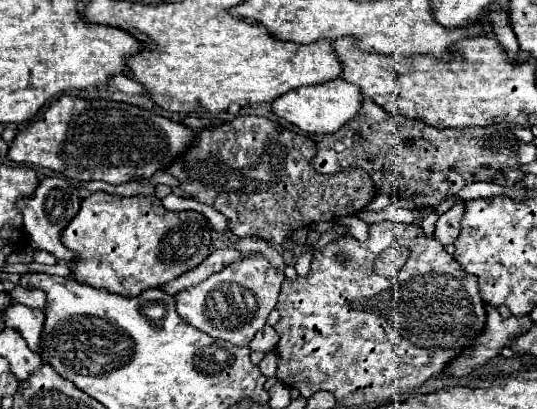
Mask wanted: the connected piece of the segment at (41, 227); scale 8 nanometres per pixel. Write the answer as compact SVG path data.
M46 177L46 179L42 179L38 183L36 191L30 197L24 197L24 199L16 201L16 209L24 217L24 231L26 231L28 239L30 239L30 245L34 249L44 249L44 251L52 253L58 261L66 261L66 263L76 259L76 255L60 243L60 231L70 223L70 219L80 209L78 189L68 179L64 179L64 177Z

